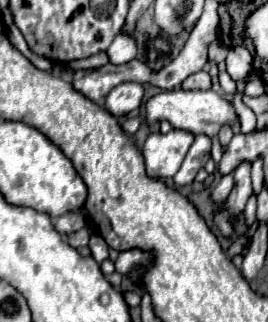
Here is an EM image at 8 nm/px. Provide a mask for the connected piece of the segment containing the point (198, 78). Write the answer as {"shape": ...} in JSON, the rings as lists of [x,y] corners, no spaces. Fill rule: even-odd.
{"shape":[[[198,71],[184,79],[184,89],[210,89],[210,75],[206,71]]]}

